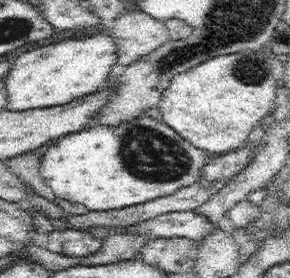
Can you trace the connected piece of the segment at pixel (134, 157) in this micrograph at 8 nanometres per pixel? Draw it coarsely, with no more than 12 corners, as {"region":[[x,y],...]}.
{"region":[[143,114],[56,139],[59,200],[113,211],[199,181],[204,151]]}

